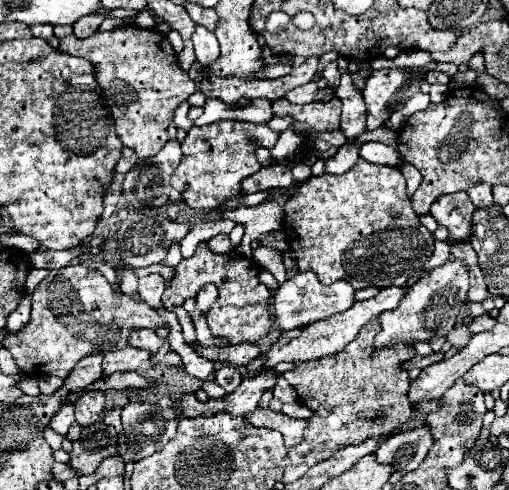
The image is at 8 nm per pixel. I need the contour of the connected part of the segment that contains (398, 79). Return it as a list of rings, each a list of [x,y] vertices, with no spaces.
[[[382,68],[372,72],[364,88],[364,102],[368,108],[368,130],[376,130],[390,120],[392,112],[400,110],[412,94],[420,90],[426,72],[412,72],[412,68]]]

